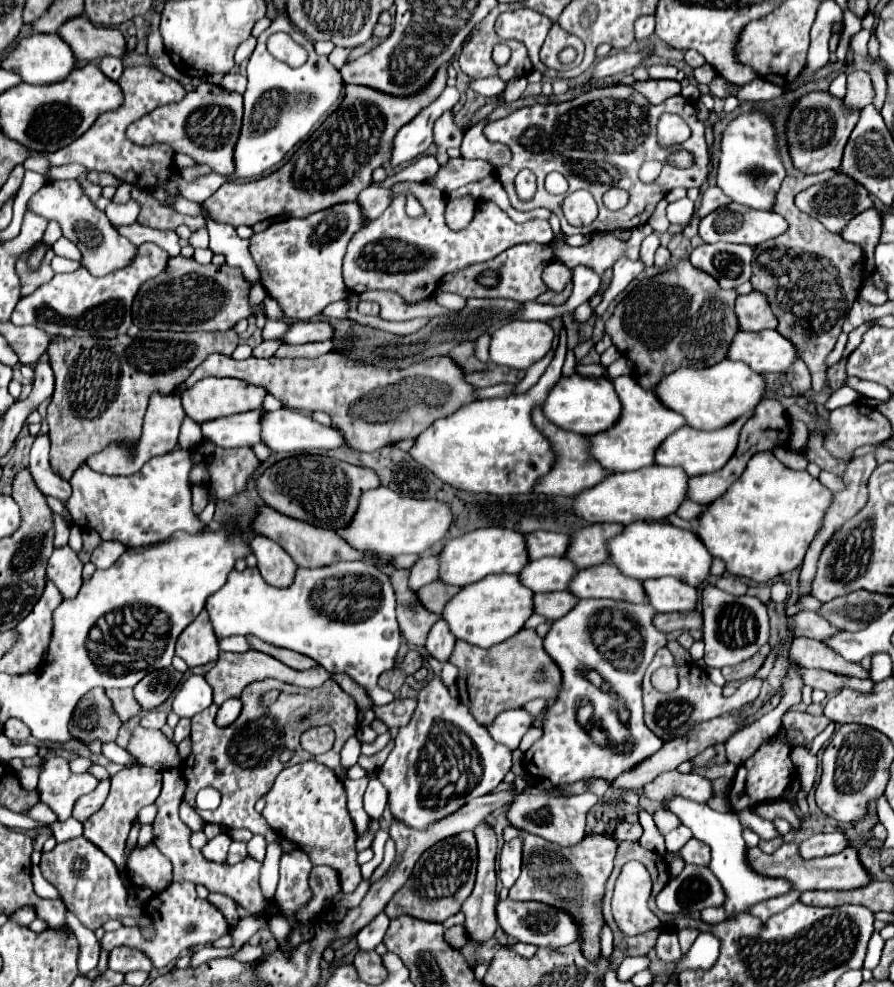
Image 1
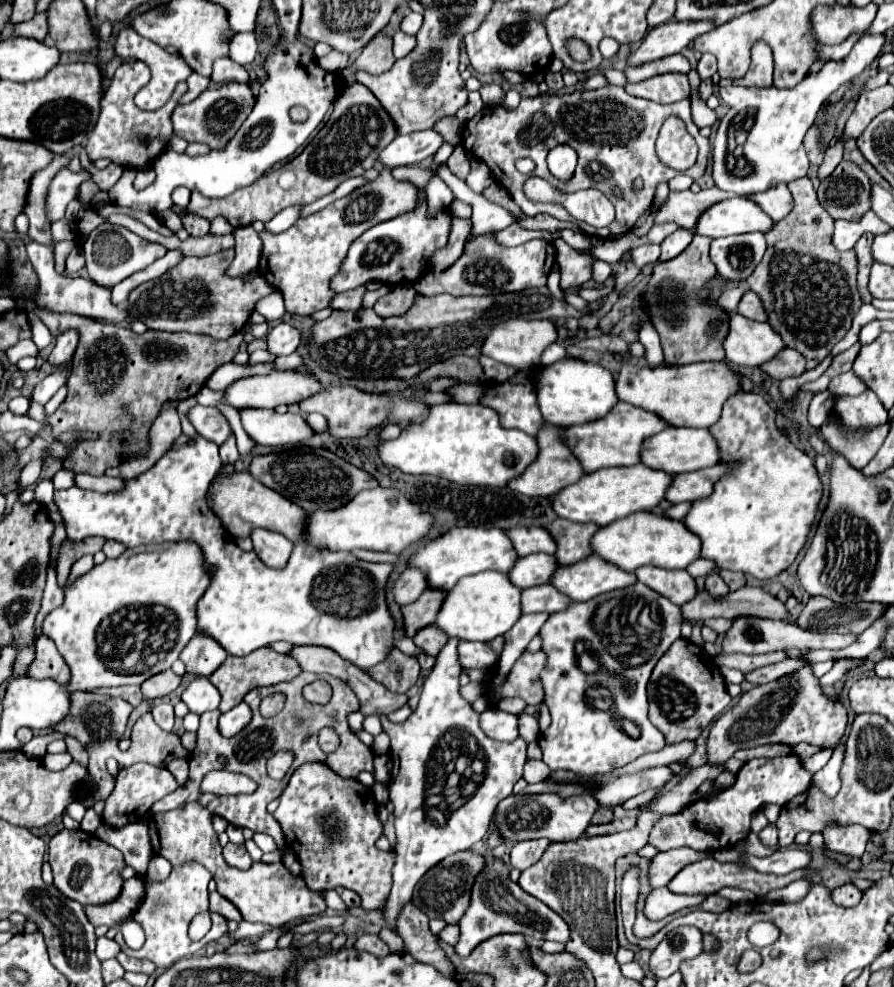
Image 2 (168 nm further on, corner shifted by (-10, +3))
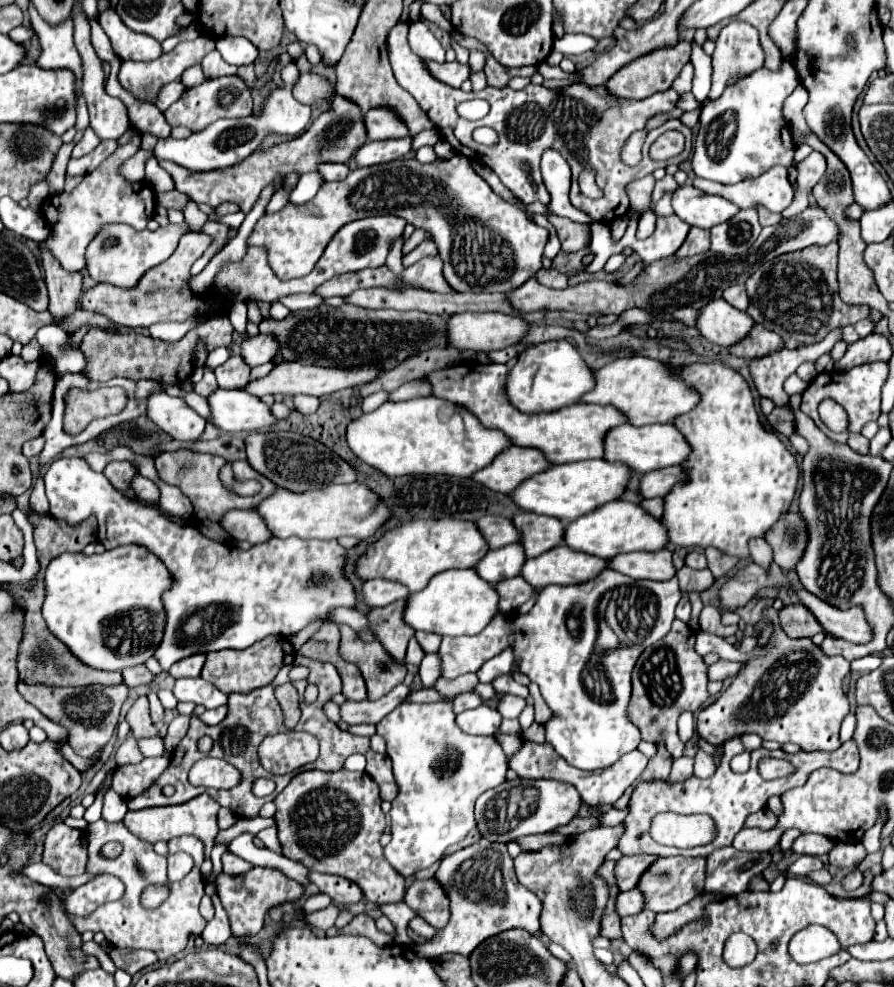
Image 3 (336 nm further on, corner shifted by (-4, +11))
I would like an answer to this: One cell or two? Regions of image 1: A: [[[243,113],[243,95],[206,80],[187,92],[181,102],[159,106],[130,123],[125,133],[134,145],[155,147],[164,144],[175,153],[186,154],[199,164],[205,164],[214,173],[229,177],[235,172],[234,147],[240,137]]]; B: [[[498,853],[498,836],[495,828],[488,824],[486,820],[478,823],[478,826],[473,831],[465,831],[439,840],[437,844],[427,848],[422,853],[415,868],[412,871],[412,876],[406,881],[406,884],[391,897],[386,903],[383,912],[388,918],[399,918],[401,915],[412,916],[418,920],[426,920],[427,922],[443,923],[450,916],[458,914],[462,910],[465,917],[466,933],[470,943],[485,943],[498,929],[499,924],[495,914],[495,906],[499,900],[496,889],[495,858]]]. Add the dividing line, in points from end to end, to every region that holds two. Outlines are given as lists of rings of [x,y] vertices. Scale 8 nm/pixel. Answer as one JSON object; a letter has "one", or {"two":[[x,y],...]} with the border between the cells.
{"A":"one","B":{"two":[[473,830],[477,847],[476,877],[471,892],[461,905],[461,909]]}}

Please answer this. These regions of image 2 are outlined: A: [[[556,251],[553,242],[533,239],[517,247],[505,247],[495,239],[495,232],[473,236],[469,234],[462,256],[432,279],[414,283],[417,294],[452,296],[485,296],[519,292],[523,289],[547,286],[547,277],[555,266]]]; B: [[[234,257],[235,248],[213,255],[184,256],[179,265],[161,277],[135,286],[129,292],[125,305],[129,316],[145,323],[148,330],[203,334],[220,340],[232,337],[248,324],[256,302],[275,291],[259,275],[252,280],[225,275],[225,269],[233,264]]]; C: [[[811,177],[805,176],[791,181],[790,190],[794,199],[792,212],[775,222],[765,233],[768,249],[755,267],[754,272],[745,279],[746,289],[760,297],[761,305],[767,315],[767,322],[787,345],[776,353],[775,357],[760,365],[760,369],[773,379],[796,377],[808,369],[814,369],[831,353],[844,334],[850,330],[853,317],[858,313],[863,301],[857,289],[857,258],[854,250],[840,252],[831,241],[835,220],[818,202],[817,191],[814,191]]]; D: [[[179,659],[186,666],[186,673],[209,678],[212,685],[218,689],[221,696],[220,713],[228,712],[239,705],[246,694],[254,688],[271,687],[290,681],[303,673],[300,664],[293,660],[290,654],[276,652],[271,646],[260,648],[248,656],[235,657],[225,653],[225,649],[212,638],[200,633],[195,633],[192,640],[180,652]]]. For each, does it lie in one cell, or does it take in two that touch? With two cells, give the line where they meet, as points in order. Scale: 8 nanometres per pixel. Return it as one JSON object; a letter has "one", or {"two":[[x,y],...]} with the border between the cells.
{"A":"one","B":"one","C":{"two":[[787,346],[795,348],[803,356],[806,370]]},"D":{"two":[[227,654],[218,666],[209,677]]}}

